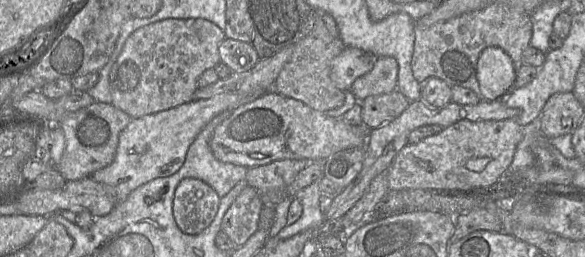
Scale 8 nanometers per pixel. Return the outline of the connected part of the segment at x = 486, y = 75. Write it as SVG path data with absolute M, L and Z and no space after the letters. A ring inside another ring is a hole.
M499 47L485 48L477 63L477 80L485 101L505 100L517 74L510 56Z

